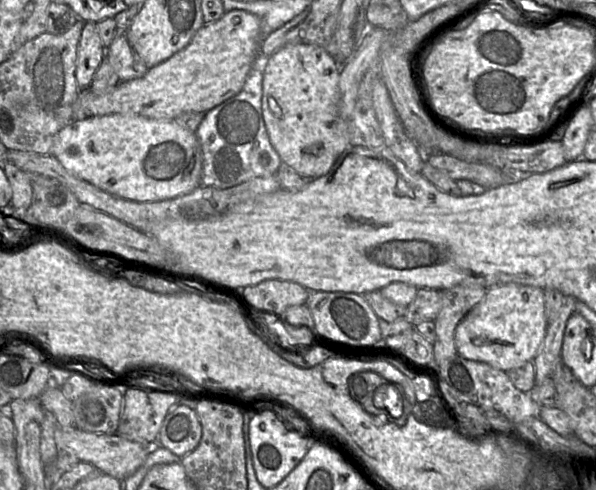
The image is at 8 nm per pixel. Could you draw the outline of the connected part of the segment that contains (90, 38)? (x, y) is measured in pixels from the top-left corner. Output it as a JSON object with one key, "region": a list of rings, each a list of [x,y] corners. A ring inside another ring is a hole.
{"region":[[[85,22],[81,38],[77,46],[76,82],[78,88],[88,88],[93,77],[105,58],[106,48],[98,34],[96,23]]]}

